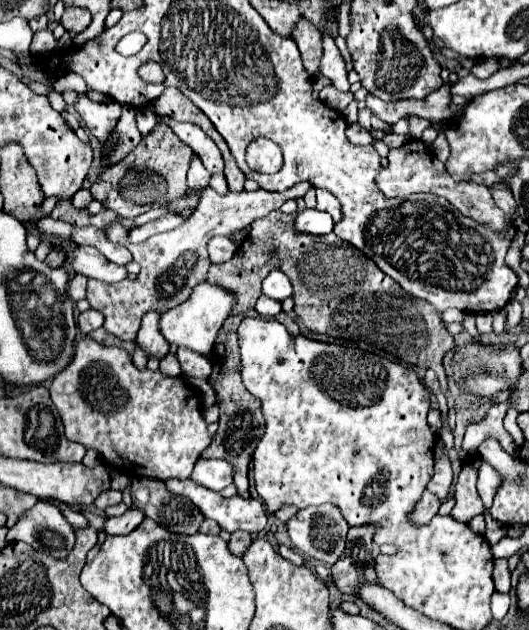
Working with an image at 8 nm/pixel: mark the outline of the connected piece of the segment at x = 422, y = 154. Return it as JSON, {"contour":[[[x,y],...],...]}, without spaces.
{"contour":[[[410,140],[404,146],[390,150],[388,166],[386,166],[386,170],[382,170],[382,174],[376,178],[376,182],[378,182],[380,190],[384,192],[384,196],[388,196],[388,198],[408,196],[414,192],[432,192],[432,194],[442,196],[448,202],[452,202],[452,206],[456,206],[456,210],[460,210],[464,216],[472,218],[474,222],[480,222],[482,226],[496,230],[496,232],[504,230],[504,212],[494,204],[488,188],[480,186],[480,184],[452,180],[452,176],[444,168],[444,164],[422,144],[422,140]]]}

